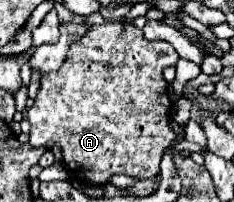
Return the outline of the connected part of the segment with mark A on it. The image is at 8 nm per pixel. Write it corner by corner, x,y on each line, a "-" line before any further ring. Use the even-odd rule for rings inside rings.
106,23
106,25
94,25
84,37
80,37
76,43
72,43
66,61
62,63
62,67
58,71
54,71
52,75
46,75
40,83
38,95
34,99
34,105
28,109
26,119
30,121
32,129
30,129
30,143
34,143
36,147
52,147
52,143
60,143
62,147
62,161
64,165
72,171
72,175
82,181
82,183
92,183
92,185
106,185
110,181
112,175
124,173
124,175
132,175
132,177
154,177
158,173
158,165
162,159
164,149
176,139
174,129
170,127
170,111
172,111
172,101
170,101
170,93
168,93
168,83
164,79
164,69
168,65
176,65
180,59
180,55
176,53
176,49
168,43
168,41
150,41
144,37
142,29
138,29
132,23

